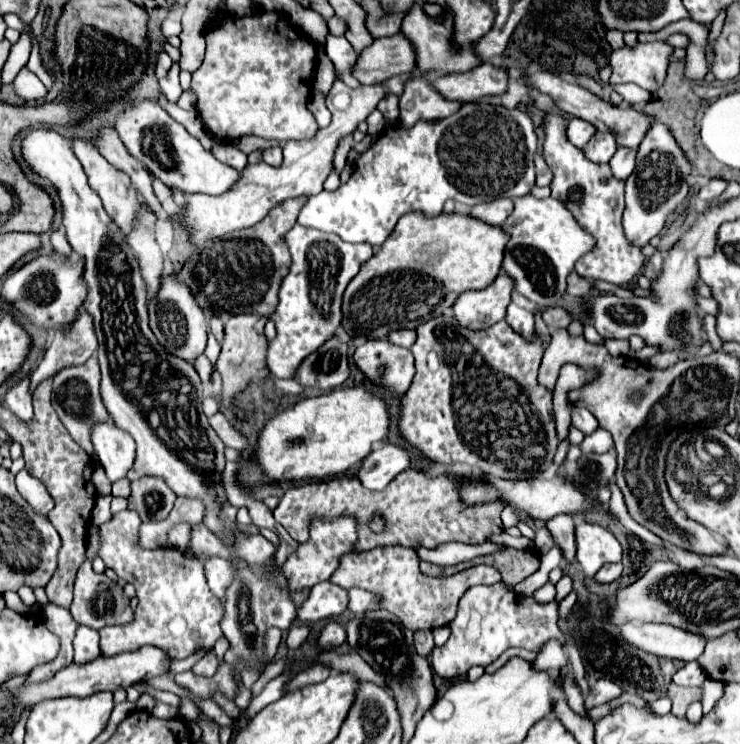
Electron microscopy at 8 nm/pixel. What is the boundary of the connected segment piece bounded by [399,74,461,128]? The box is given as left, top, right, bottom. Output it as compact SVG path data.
M423 74L411 76L405 82L401 94L401 118L399 122L405 128L411 128L417 120L441 120L455 114L461 108L461 102L443 98Z

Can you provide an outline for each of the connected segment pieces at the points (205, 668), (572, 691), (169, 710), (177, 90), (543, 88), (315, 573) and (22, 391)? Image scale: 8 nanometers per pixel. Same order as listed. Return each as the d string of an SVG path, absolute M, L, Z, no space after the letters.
M207 652L207 654L193 666L193 672L201 674L201 676L213 676L213 672L217 670L217 666L219 666L217 656L215 656L213 652Z
M561 678L561 688L563 688L565 696L567 696L567 704L569 704L569 708L571 708L575 714L585 716L587 710L585 710L585 702L583 702L583 696L581 696L579 688L577 688L569 678Z
M155 702L155 706L153 706L153 716L157 716L157 718L173 718L173 716L179 716L179 710L175 708L175 706L169 706L169 704L163 704L163 702Z
M173 64L173 68L171 68L169 74L167 74L167 78L161 78L159 84L161 84L161 92L165 94L165 98L167 98L171 104L177 104L177 100L179 100L179 96L181 96L181 92L183 92L183 88L181 88L181 84L179 84L179 66Z
M539 70L535 74L525 74L523 78L523 84L527 86L533 86L537 88L539 92L547 94L553 98L553 102L557 104L559 110L571 114L571 116L577 116L577 118L583 118L587 122L591 122L599 132L613 132L617 136L617 144L619 146L627 146L627 148L639 148L641 140L645 138L645 134L649 132L651 124L655 122L653 116L645 114L645 112L639 112L635 110L633 106L615 106L611 102L605 102L601 100L599 96L591 94L589 90L581 88L579 84L571 82L571 80L563 80L561 76L555 76L551 72L545 72L545 70Z
M337 518L337 520L313 520L311 536L307 542L299 544L299 548L287 556L281 566L281 572L287 580L289 592L301 592L303 588L311 588L323 580L329 580L331 574L339 568L341 556L355 552L357 532L353 518Z
M21 380L13 388L9 388L5 396L5 406L21 420L31 422L33 420L33 406L31 406L31 394L29 394L29 380Z

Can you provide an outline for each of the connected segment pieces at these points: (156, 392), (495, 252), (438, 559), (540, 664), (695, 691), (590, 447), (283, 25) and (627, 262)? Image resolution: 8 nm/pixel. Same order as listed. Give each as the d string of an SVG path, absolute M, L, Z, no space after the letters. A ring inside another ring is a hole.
M33 128L31 134L23 140L23 156L31 164L31 168L45 178L47 186L55 186L63 204L63 226L67 230L67 240L71 248L85 260L83 282L87 284L87 298L83 302L85 310L93 318L95 334L99 340L99 366L101 366L101 398L117 428L125 430L133 436L137 444L137 458L133 468L129 470L129 480L139 480L143 476L163 478L165 484L183 498L199 498L205 506L203 526L207 526L213 534L237 534L241 532L235 520L237 508L227 504L225 484L223 484L223 468L225 468L225 444L219 440L215 430L211 428L207 416L201 406L201 380L197 370L185 360L177 360L169 356L153 336L147 320L147 290L141 278L139 262L133 256L131 248L117 232L117 226L109 220L97 192L89 186L87 174L71 150L67 138L63 138L53 128Z
M409 212L405 214L391 236L385 240L381 250L361 268L361 272L349 282L349 288L343 296L343 316L345 322L341 324L351 336L369 336L369 338L383 338L389 330L397 328L417 328L419 324L441 316L447 308L453 306L453 302L459 298L459 294L467 290L483 290L497 278L505 246L509 242L509 236L499 226L491 226L479 218L473 218L469 214L447 214L441 212L439 216L425 216L421 212Z
M449 542L449 544L441 544L433 550L427 550L423 546L417 546L417 556L421 560L427 560L427 562L433 562L437 566L451 566L451 564L459 564L459 562L465 562L465 560L471 560L475 556L481 556L481 554L491 554L502 550L504 545L496 545L489 542L483 542L483 544L475 544L475 546L469 546L469 544L461 544L461 542Z
M549 640L547 644L541 646L541 650L537 652L537 658L533 660L533 664L537 668L543 668L543 670L559 672L561 668L569 666L569 656L559 640Z
M671 684L671 686L667 688L667 696L669 696L671 702L673 702L671 714L675 714L675 716L685 716L687 706L689 706L691 702L701 700L701 688L683 688L683 686Z
M597 428L591 436L585 436L585 440L581 442L583 452L607 452L611 446L613 446L613 440L609 432L605 432L603 428Z
M255 14L221 20L219 28L205 34L207 52L201 68L193 72L191 88L197 94L197 110L203 124L213 132L217 140L235 142L245 134L255 134L259 138L275 138L279 142L287 140L307 140L317 132L317 122L307 110L307 100L312 91L317 50L307 36L293 30L281 14Z
M545 112L543 116L543 158L547 166L553 172L551 182L551 196L561 200L577 220L581 220L581 226L587 228L597 238L597 246L589 256L583 256L577 262L575 272L589 280L605 280L617 286L631 284L633 278L643 270L645 266L645 254L643 248L631 244L625 238L621 218L623 218L623 188L625 180L617 180L611 172L609 164L595 164L591 160L585 160L585 154L581 148L569 144L567 140L567 118L559 112Z

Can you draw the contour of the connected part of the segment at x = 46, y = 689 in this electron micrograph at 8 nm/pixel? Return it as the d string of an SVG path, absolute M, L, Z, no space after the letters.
M141 646L135 652L125 652L125 654L117 654L117 656L99 656L97 660L77 666L71 664L69 668L63 668L61 672L57 672L57 676L53 676L53 680L45 680L45 684L33 684L33 688L25 688L25 692L21 692L21 706L27 704L37 704L41 700L47 698L63 698L63 696L91 696L93 692L101 692L101 690L109 690L115 692L117 688L129 688L135 686L143 680L151 680L155 676L165 676L169 674L169 658L167 654L157 648L157 646Z

